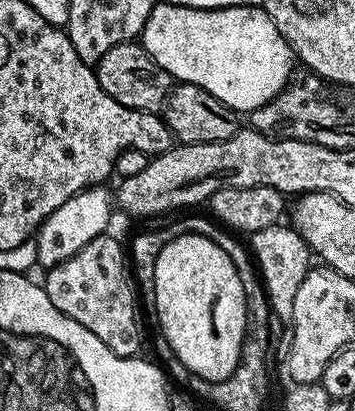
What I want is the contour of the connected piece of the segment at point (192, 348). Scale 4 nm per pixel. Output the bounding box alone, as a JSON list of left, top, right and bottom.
[153,233,249,383]

